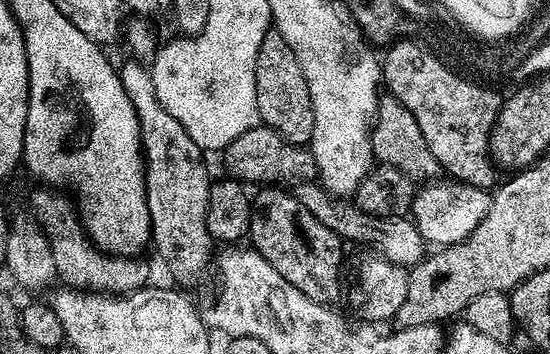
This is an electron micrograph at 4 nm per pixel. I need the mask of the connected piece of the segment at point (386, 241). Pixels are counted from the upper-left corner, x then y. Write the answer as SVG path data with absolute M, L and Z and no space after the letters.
M313 180L302 181L298 186L301 187L296 187L295 193L297 199L303 204L303 208L307 208L307 212L311 212L311 216L315 216L323 224L327 224L327 228L331 228L331 232L335 232L338 238L346 243L358 242L361 246L370 246L373 249L370 251L386 258L391 264L399 264L406 268L411 268L421 262L423 239L415 222L408 217L380 218L365 214L352 201L326 194L324 186Z

